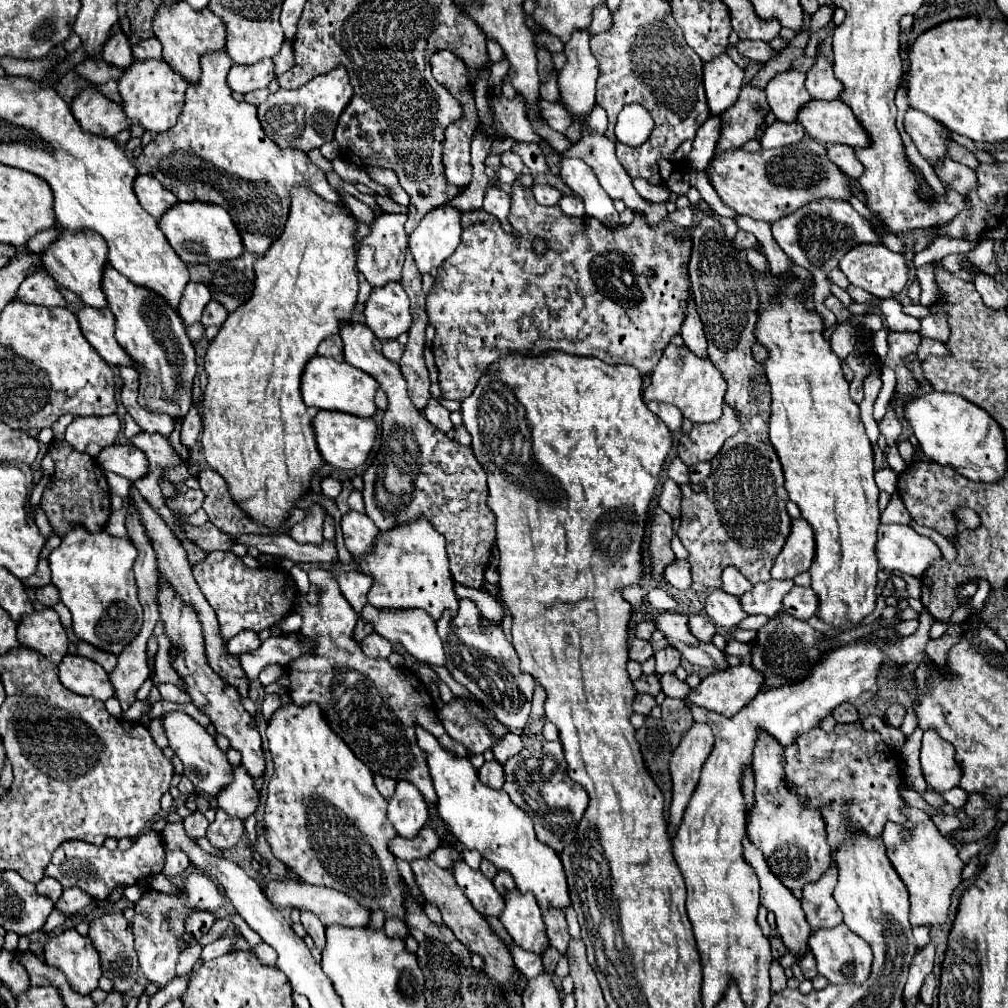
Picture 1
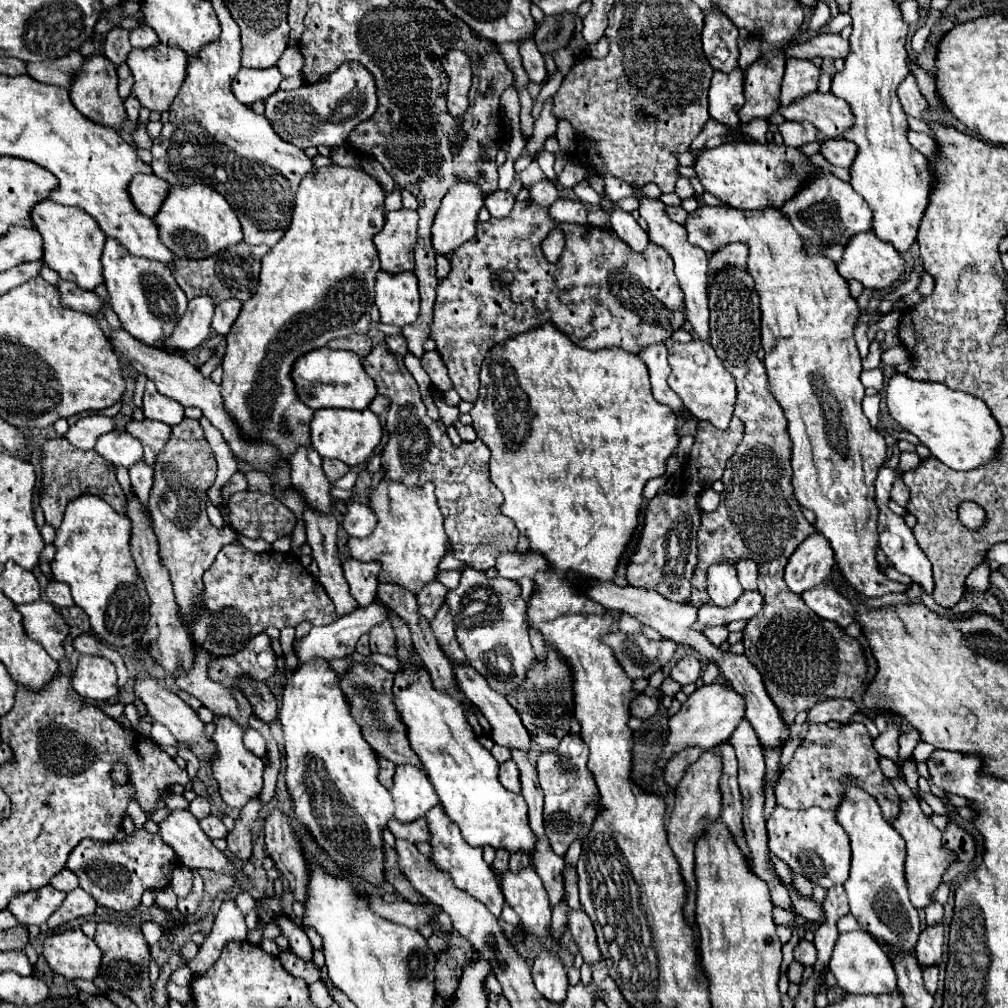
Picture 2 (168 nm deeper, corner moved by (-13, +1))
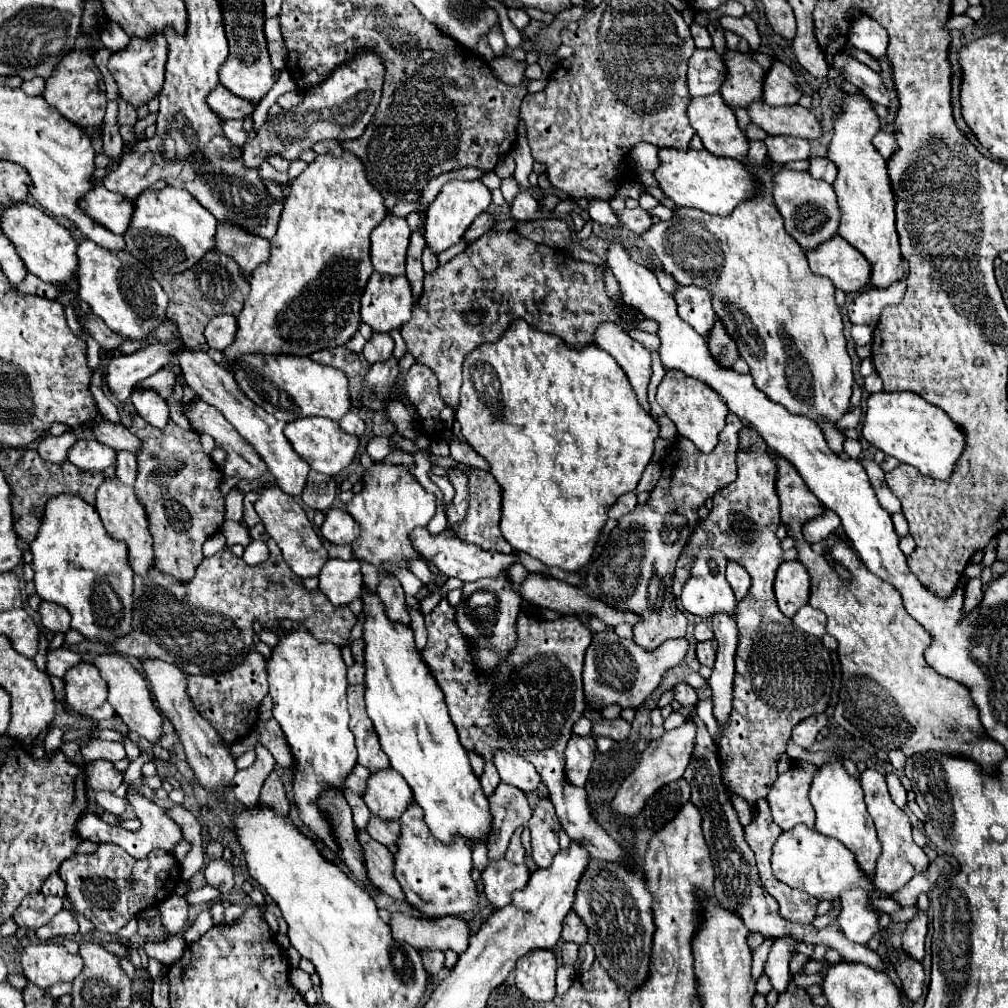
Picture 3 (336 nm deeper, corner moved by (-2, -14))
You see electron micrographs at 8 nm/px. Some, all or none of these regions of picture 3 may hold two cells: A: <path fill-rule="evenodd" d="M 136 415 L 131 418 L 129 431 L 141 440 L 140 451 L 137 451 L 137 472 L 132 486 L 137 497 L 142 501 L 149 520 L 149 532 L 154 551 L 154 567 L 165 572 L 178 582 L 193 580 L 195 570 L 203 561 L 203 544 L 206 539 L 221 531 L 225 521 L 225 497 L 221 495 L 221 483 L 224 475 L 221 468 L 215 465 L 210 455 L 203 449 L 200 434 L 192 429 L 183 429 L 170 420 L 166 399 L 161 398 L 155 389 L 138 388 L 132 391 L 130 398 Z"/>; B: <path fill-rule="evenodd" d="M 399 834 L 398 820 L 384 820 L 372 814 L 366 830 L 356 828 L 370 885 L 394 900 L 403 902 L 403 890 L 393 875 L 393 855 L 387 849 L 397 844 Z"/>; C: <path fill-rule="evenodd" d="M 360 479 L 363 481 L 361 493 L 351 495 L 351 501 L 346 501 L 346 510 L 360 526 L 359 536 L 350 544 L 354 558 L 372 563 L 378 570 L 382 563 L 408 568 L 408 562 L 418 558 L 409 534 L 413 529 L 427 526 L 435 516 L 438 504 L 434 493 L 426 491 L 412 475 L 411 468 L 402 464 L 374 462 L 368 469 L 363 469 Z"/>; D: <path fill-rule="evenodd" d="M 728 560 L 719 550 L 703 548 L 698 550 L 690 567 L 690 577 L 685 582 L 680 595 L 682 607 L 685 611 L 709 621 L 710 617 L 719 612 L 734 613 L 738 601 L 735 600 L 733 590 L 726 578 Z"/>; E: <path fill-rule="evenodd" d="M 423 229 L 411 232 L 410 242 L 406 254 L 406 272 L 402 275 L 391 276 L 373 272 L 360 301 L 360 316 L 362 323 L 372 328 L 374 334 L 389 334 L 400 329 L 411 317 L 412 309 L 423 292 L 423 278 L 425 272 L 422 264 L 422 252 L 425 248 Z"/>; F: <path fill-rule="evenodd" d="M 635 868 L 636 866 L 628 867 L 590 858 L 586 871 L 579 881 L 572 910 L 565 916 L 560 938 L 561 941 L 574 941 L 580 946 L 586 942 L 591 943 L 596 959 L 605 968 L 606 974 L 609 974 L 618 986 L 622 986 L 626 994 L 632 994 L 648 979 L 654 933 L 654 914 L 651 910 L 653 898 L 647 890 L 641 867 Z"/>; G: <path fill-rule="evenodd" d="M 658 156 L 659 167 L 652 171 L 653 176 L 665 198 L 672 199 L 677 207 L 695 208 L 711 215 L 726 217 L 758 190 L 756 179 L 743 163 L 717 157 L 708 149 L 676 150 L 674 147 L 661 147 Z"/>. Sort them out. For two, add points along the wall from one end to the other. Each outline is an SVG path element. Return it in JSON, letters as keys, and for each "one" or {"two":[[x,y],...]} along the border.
{"A":{"two":[[136,414],[159,429],[169,419]]},"B":{"two":[[366,829],[366,832],[371,837],[387,846]]},"C":"one","D":"one","E":{"two":[[404,274],[410,287],[415,300]]},"F":{"two":[[572,909],[587,928],[587,941]]},"G":"one"}

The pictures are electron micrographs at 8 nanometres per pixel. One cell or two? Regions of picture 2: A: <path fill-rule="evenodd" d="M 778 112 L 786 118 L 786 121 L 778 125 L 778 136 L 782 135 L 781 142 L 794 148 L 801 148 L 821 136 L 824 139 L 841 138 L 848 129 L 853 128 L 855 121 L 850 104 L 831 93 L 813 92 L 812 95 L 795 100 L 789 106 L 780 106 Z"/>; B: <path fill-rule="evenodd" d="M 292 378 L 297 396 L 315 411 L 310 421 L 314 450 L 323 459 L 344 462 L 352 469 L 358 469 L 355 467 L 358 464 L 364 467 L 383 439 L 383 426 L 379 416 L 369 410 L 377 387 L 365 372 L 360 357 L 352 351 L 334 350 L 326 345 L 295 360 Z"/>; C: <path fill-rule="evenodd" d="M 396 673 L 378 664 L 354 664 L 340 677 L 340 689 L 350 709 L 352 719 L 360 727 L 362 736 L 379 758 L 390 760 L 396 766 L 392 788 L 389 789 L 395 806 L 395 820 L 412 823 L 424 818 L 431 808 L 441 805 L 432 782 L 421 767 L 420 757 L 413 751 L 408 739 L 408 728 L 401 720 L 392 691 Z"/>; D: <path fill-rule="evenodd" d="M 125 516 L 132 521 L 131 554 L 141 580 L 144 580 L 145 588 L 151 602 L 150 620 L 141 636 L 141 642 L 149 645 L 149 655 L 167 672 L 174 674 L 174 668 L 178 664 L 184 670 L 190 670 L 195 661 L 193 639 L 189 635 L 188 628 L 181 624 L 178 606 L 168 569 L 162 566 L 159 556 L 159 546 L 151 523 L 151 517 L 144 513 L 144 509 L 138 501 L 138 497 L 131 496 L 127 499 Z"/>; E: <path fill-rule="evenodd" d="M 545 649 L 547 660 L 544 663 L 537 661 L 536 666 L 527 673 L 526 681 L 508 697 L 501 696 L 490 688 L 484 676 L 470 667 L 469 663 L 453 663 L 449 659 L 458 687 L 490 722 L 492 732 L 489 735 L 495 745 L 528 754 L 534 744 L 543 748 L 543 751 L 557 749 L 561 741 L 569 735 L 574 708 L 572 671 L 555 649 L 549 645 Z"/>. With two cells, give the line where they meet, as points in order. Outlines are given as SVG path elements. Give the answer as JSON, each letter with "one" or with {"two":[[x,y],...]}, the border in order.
{"A":{"two":[[786,121],[809,121],[816,128],[820,136]]},"B":{"two":[[368,409],[327,407],[315,411]]},"C":{"two":[[396,766],[411,764],[423,770]]},"D":"one","E":{"two":[[507,697],[507,701],[515,709],[521,722],[527,729],[530,741],[533,744]]}}

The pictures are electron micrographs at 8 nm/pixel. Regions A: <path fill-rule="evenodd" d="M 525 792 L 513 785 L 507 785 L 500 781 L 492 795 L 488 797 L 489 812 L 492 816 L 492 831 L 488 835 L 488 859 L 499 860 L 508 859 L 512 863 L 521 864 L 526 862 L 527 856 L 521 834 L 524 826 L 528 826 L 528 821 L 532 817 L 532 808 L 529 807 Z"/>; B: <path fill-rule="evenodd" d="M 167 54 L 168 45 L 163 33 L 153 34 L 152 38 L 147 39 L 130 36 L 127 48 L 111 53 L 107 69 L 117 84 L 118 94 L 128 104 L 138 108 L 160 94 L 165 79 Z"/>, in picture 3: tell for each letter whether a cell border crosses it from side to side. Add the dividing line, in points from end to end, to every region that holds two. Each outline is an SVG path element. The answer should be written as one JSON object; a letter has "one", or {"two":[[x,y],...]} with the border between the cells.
{"A":{"two":[[522,827],[519,827],[510,836],[504,857]]},"B":"one"}

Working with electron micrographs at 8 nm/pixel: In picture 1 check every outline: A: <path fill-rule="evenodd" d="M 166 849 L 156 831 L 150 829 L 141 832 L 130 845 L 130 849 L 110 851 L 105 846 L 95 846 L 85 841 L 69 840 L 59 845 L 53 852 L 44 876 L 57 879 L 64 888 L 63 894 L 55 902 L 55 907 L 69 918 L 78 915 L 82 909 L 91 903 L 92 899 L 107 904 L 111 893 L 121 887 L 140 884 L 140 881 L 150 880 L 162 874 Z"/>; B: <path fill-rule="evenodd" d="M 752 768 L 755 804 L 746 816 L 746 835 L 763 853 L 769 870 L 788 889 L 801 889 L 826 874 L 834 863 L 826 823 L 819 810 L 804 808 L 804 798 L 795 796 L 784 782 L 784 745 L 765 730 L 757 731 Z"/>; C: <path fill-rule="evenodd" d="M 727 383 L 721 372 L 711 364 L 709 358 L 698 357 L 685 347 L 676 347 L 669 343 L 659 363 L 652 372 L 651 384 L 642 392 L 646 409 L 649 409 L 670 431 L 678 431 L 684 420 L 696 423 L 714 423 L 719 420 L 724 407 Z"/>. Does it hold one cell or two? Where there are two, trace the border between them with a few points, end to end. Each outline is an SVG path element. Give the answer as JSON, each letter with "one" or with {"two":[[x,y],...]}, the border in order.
{"A":{"two":[[64,888],[78,887],[91,899]]},"B":"one","C":{"two":[[645,402],[647,400],[668,402],[682,414],[684,419]]}}

